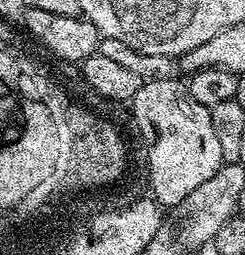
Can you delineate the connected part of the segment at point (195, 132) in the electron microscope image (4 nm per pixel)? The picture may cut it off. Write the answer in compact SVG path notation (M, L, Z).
M156 77L140 82L137 93L129 101L129 107L135 114L135 123L141 134L147 138L147 171L151 174L151 191L156 203L167 209L178 207L183 200L201 181L209 181L213 173L222 167L225 160L221 153L221 141L217 141L217 132L213 130L211 109L191 99L186 86L172 77Z

